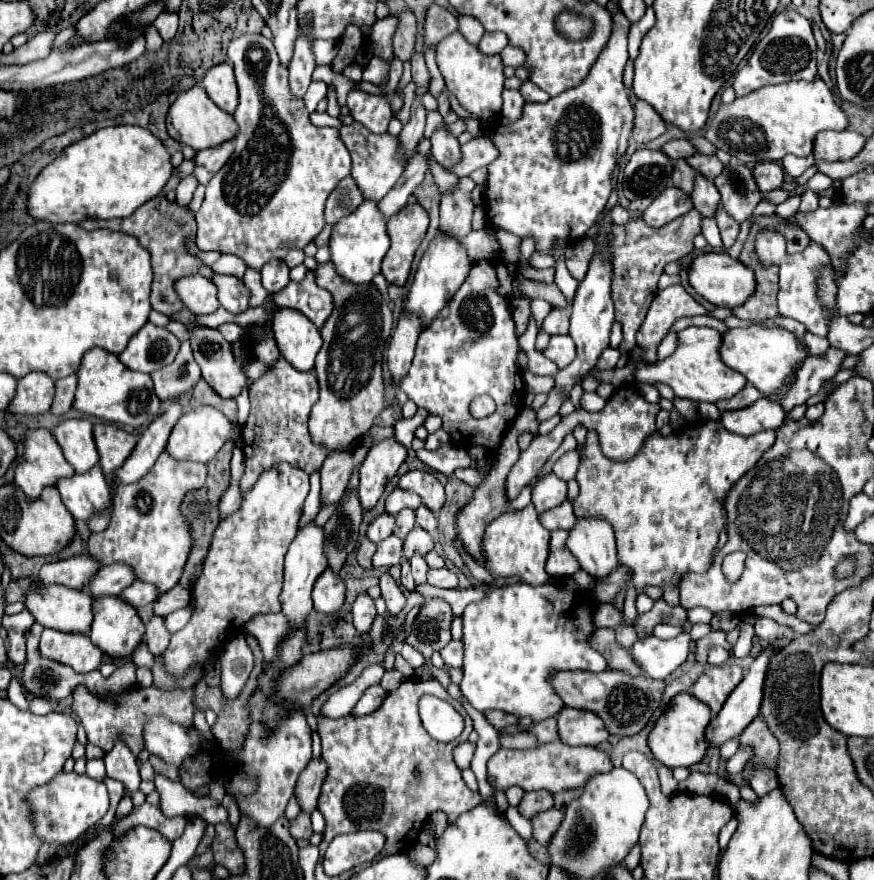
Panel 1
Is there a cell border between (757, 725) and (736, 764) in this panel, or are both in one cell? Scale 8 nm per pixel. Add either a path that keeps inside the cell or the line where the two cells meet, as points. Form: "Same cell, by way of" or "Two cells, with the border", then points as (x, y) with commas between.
Two cells, with the border (741, 747), (753, 747), (753, 758), (751, 759), (751, 761), (749, 761), (749, 764), (744, 768), (744, 771), (741, 774)

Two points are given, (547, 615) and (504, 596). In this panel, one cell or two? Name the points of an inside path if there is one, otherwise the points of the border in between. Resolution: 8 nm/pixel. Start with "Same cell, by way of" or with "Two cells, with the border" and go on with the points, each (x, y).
Same cell, by way of (524, 606)

